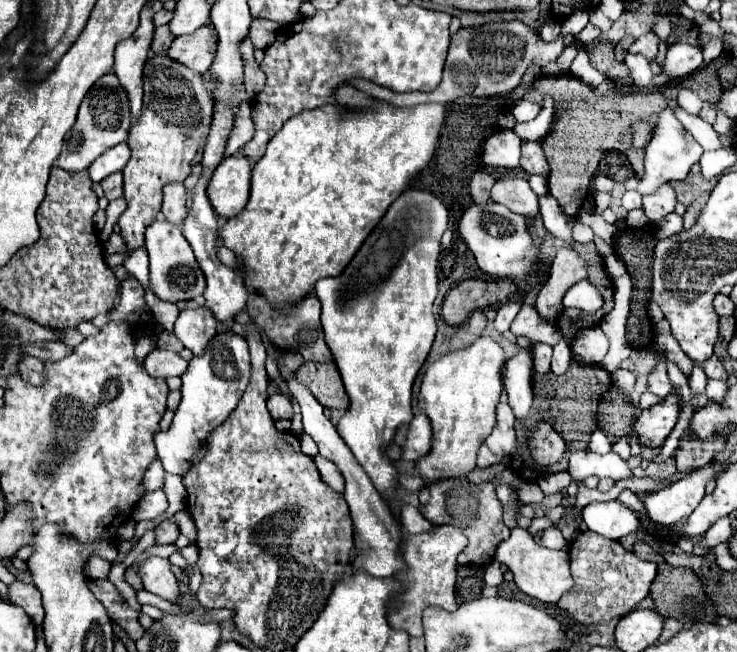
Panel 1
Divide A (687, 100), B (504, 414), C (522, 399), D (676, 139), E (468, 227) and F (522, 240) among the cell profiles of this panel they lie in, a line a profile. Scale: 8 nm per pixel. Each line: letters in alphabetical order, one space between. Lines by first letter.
A
B
C
D
E F

